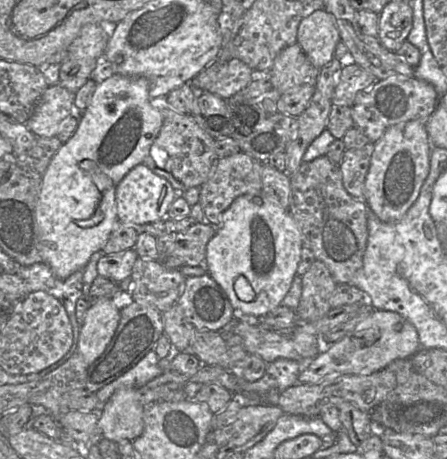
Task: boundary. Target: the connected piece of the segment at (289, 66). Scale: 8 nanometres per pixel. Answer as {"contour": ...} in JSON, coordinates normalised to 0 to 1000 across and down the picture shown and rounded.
{"contour":[[[662,92],[617,122],[597,159],[611,196],[629,207],[676,183],[707,183],[714,150],[696,137]]]}

